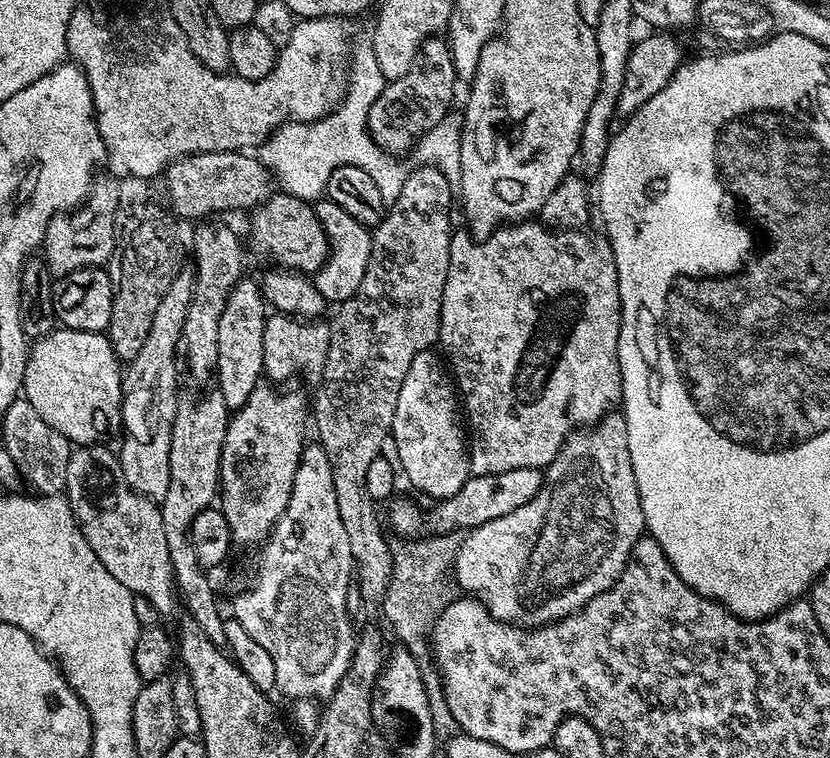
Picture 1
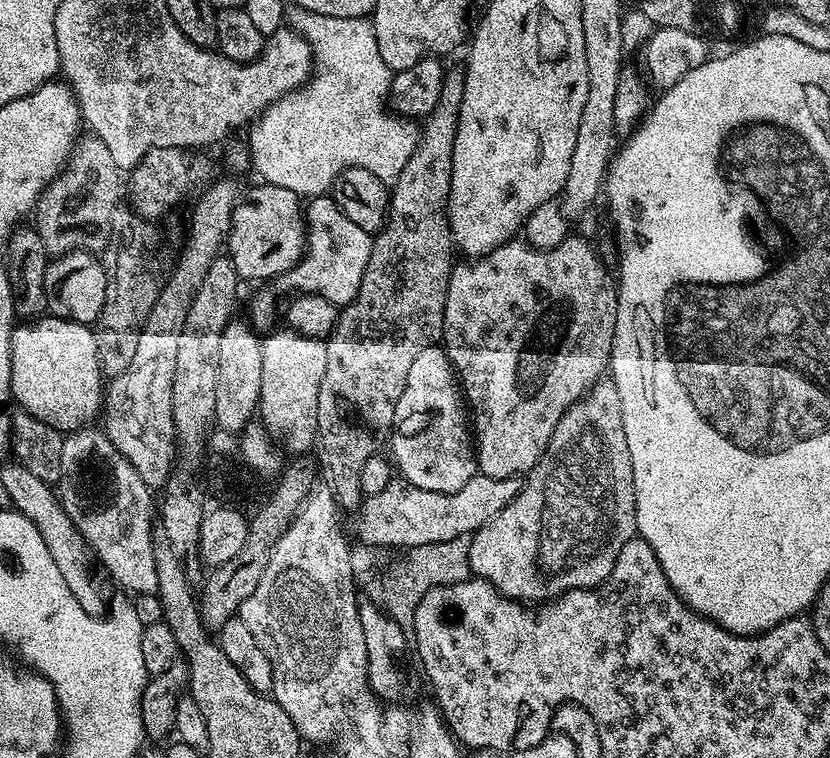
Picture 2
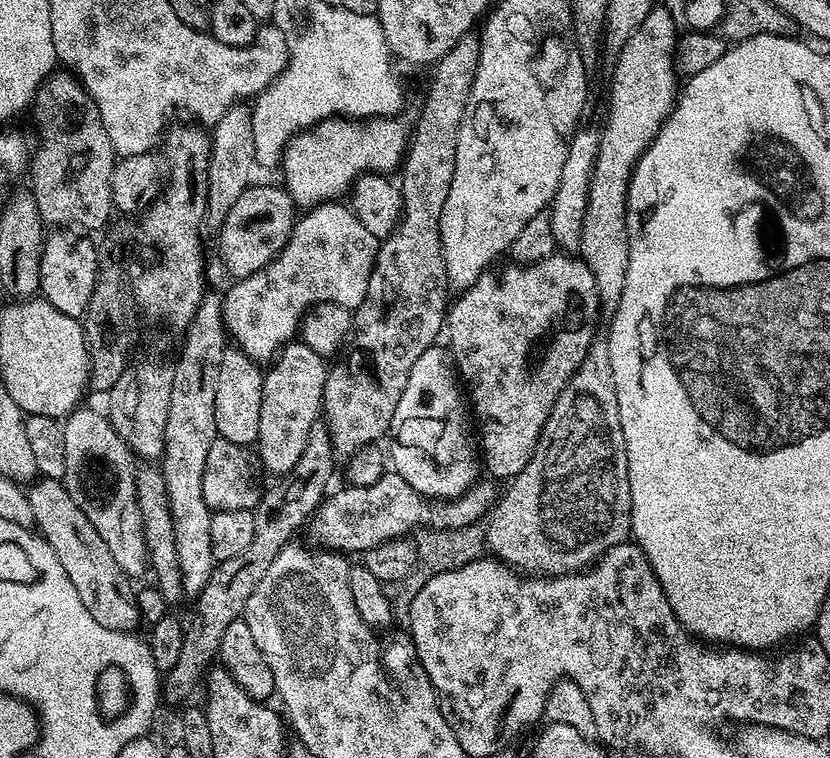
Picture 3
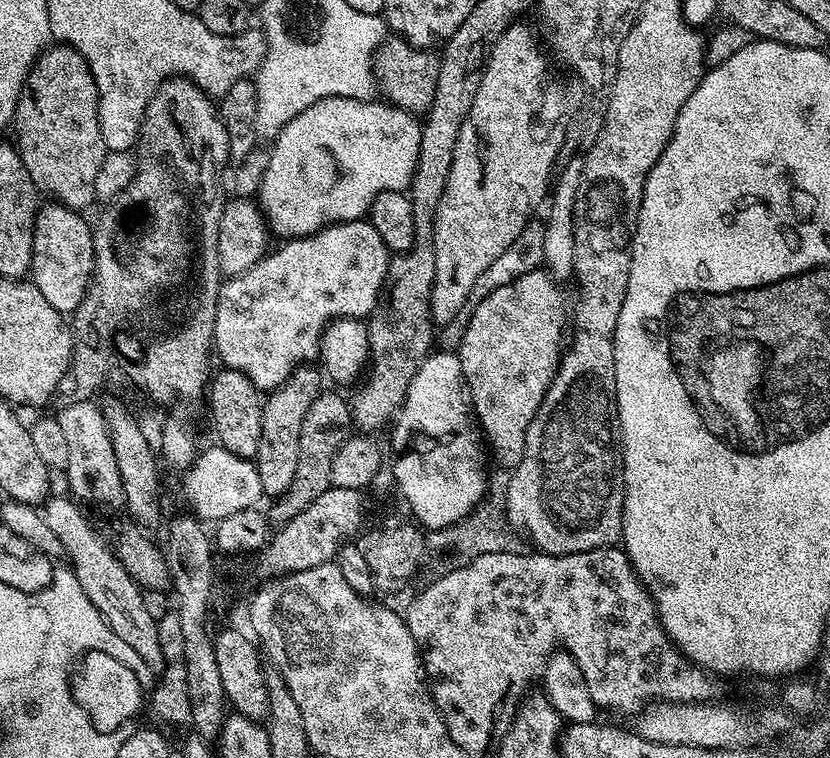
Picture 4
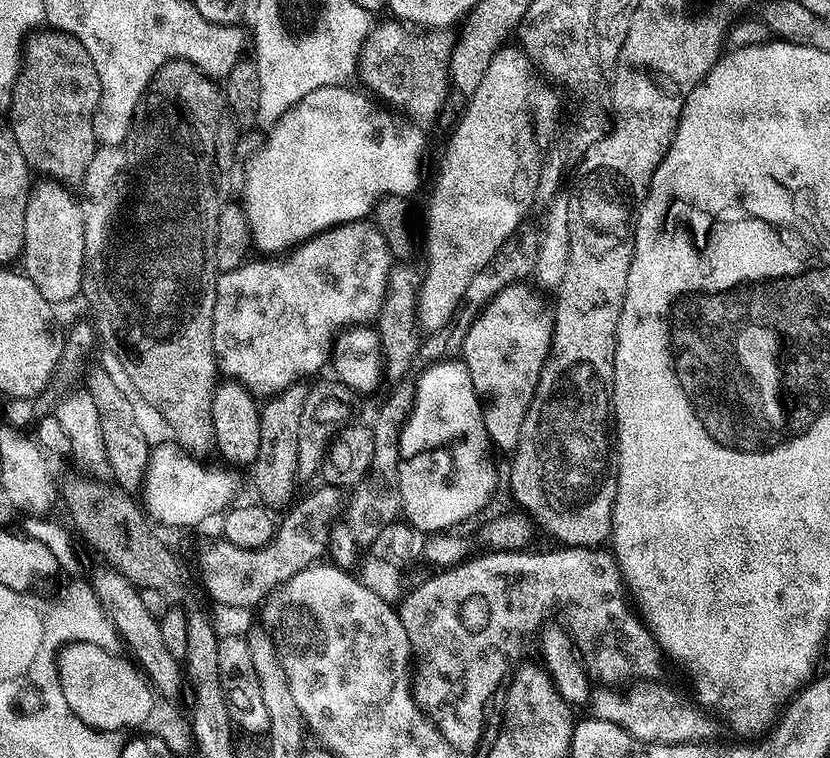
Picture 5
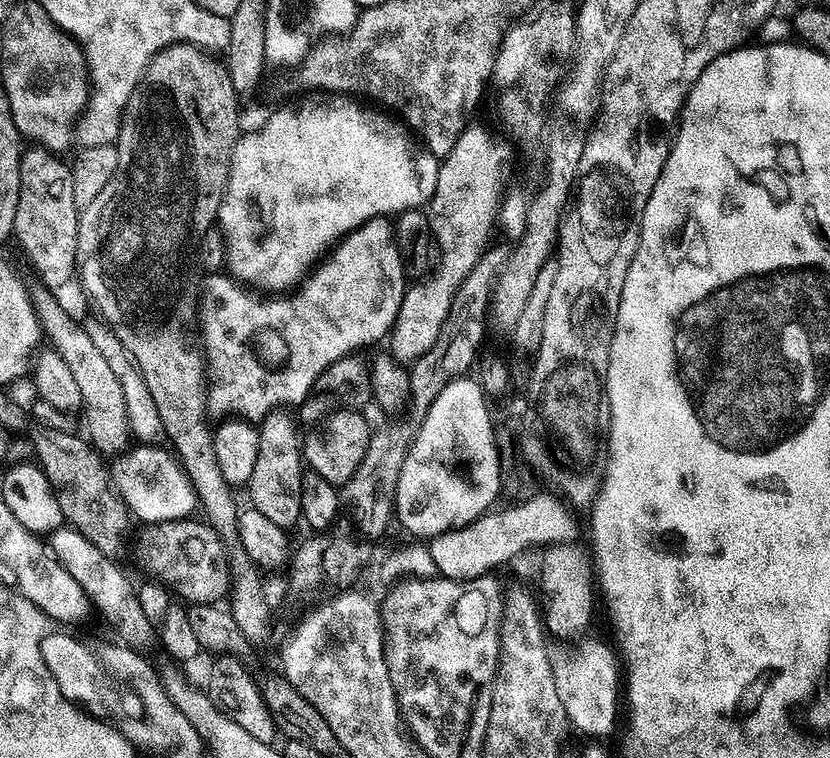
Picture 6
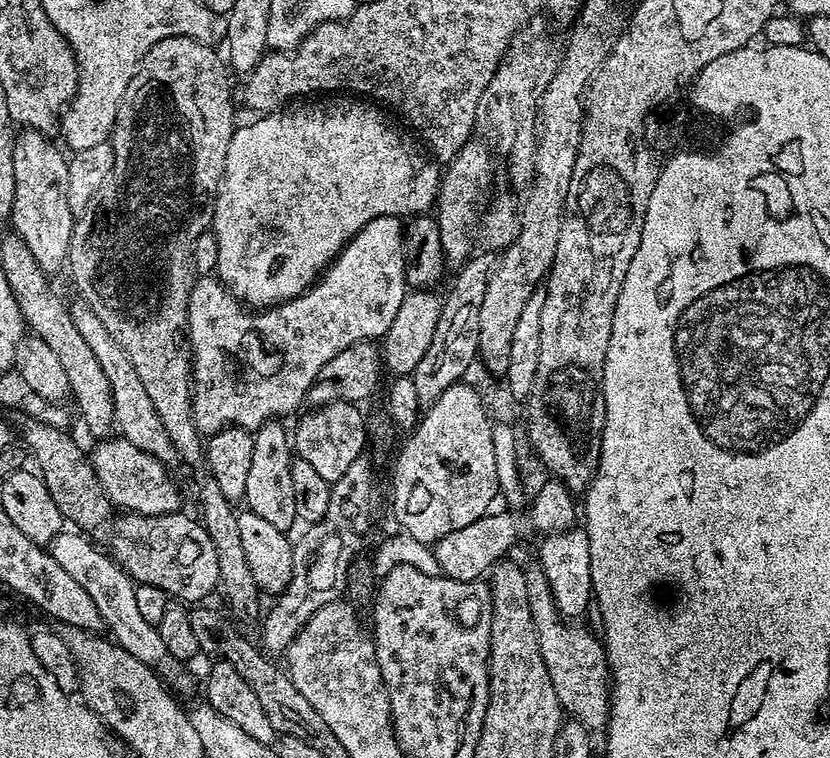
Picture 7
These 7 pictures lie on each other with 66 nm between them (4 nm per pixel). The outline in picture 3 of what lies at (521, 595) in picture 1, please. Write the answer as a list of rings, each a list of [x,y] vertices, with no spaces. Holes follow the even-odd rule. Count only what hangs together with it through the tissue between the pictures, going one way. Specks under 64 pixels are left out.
[[[593,343],[592,349],[586,354],[586,358],[578,366],[578,370],[566,382],[566,386],[558,394],[554,406],[550,410],[550,418],[546,418],[546,426],[542,426],[542,434],[534,446],[534,454],[530,462],[526,462],[526,470],[522,470],[516,476],[511,477],[508,493],[497,499],[490,515],[486,520],[487,551],[501,564],[520,574],[533,576],[565,576],[571,572],[582,572],[585,568],[596,563],[601,556],[614,546],[625,543],[632,531],[632,499],[630,498],[630,478],[628,477],[628,455],[626,454],[626,442],[622,434],[622,422],[618,410],[618,390],[614,386],[614,374],[610,366],[610,354],[607,343]]]

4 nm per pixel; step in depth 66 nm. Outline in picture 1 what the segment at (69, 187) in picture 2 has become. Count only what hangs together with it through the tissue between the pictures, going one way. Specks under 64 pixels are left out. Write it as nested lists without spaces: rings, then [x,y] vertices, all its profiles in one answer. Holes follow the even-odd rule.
[[[97,179],[87,200],[79,208],[53,217],[42,245],[42,259],[53,277],[59,278],[74,270],[107,265],[114,250],[114,218],[119,189],[120,185],[115,179]]]

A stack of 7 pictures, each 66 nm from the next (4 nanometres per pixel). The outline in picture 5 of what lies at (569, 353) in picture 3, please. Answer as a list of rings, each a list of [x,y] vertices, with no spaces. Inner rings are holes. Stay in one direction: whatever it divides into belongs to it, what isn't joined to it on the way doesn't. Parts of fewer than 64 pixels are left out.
[[[513,282],[496,295],[496,297],[480,311],[480,317],[470,326],[470,334],[466,334],[462,363],[470,374],[470,382],[474,386],[480,407],[484,409],[484,425],[489,440],[497,449],[515,449],[518,434],[522,434],[522,422],[526,410],[532,401],[534,390],[538,386],[538,378],[542,374],[542,366],[548,357],[552,345],[552,318],[536,309],[537,293],[524,282]]]

